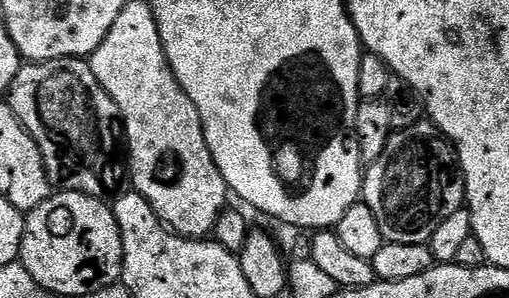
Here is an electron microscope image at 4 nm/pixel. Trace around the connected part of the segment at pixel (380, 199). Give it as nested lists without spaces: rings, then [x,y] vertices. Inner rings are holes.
[[[423,120],[412,128],[396,130],[391,134],[388,148],[384,148],[384,156],[369,163],[365,171],[361,197],[366,206],[372,208],[372,216],[376,216],[376,224],[380,224],[380,232],[386,242],[425,246],[442,221],[448,220],[452,212],[463,209],[466,183],[460,177],[453,145],[443,137],[433,122]]]

